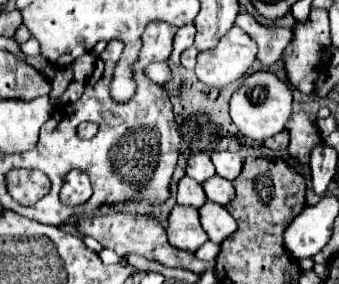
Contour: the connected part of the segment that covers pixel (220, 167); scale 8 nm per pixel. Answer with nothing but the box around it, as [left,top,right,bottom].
[211,151,243,181]

